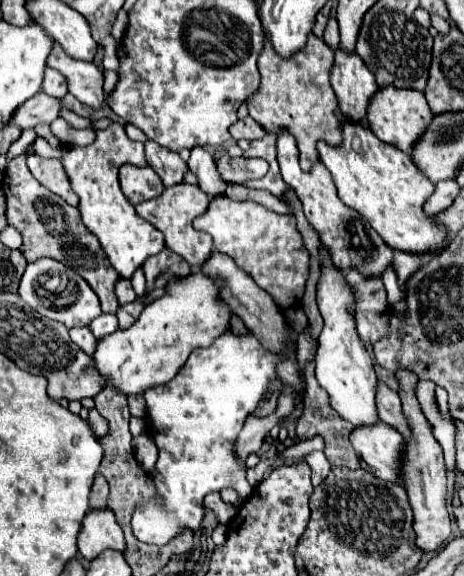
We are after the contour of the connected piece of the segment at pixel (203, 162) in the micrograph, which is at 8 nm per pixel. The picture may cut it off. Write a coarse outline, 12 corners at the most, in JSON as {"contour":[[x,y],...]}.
{"contour":[[193,148],[187,166],[209,196],[225,194],[215,158]]}

